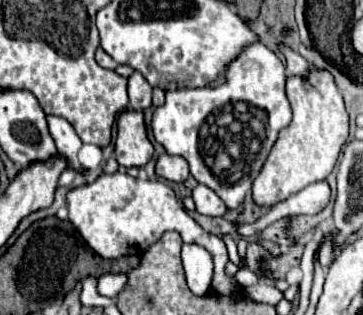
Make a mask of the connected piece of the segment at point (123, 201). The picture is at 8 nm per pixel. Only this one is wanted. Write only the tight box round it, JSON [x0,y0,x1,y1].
[67,171,237,295]

